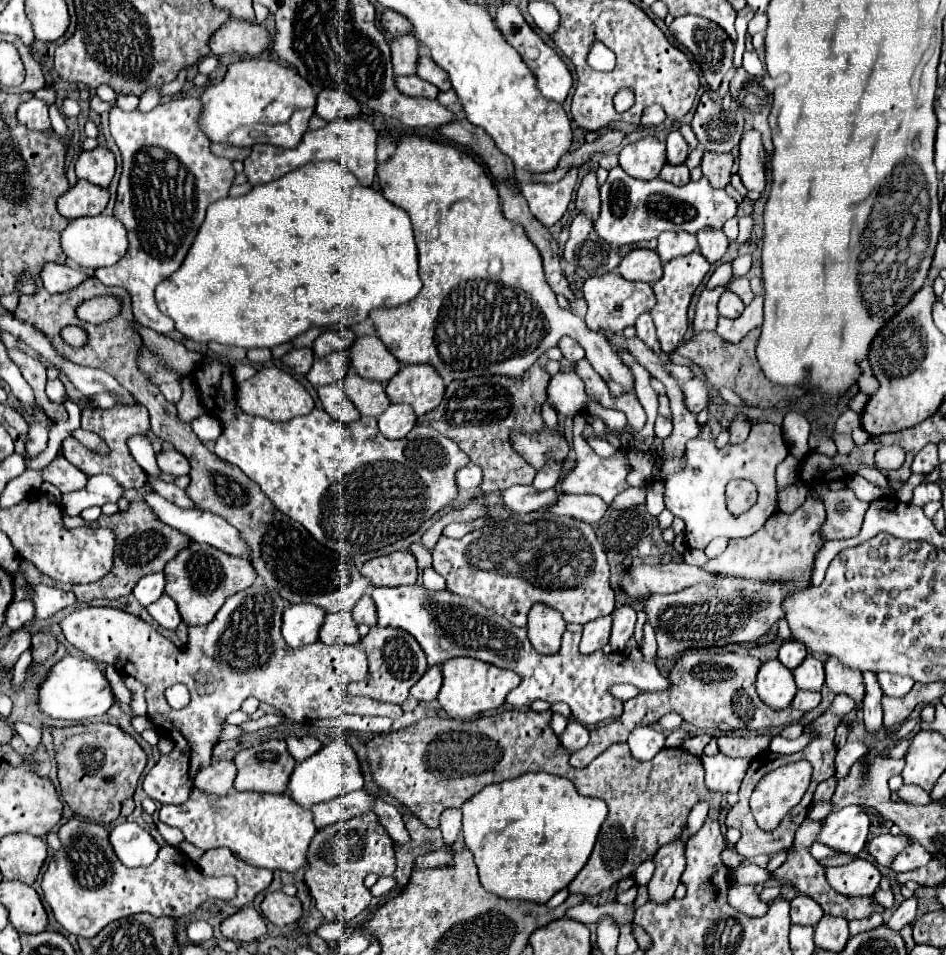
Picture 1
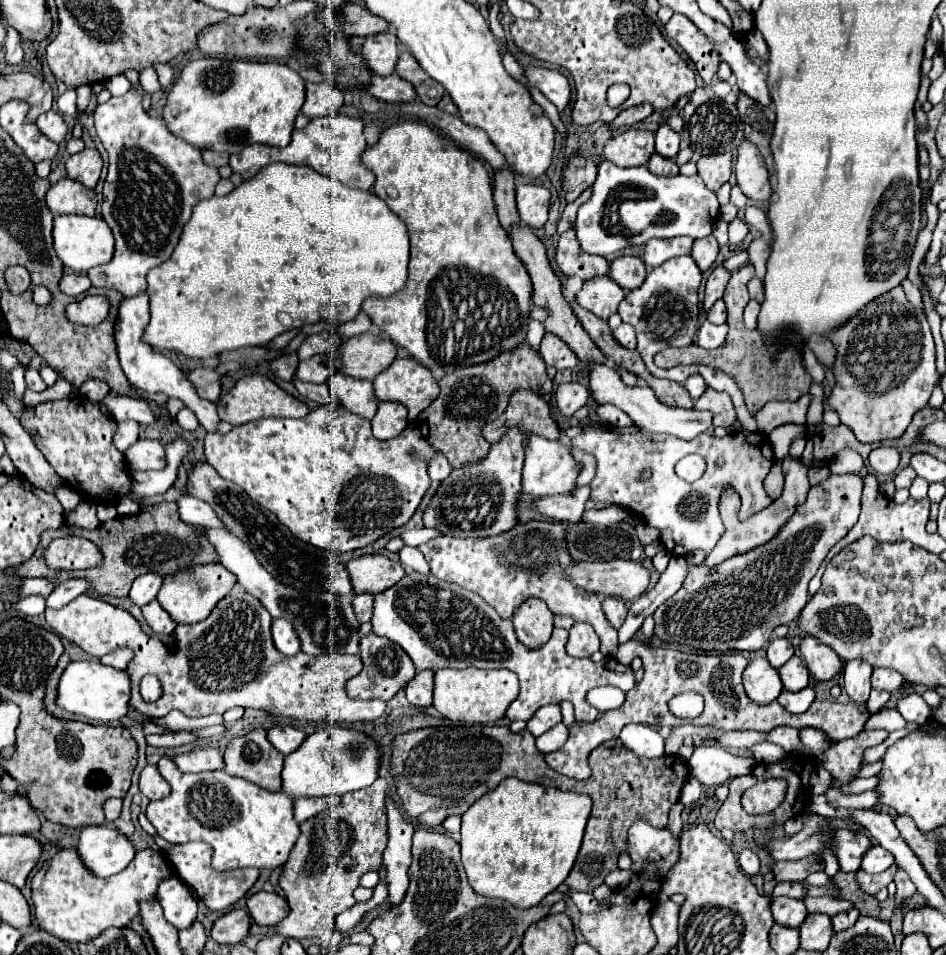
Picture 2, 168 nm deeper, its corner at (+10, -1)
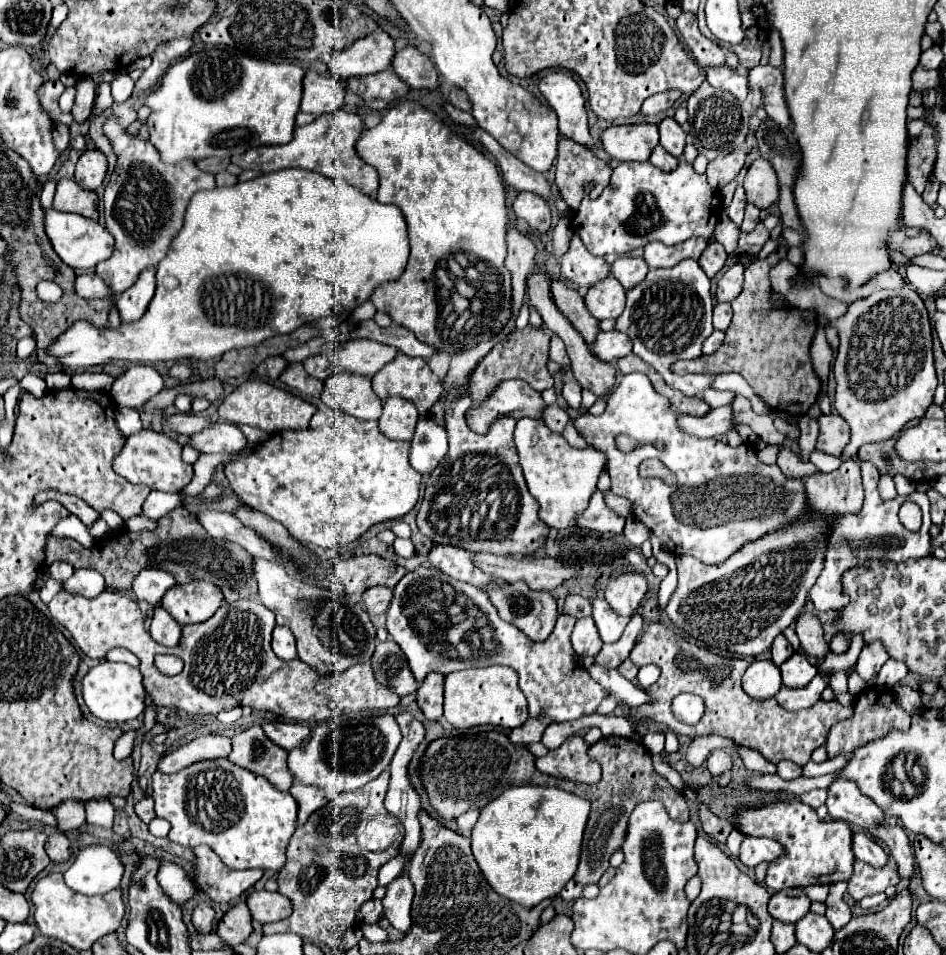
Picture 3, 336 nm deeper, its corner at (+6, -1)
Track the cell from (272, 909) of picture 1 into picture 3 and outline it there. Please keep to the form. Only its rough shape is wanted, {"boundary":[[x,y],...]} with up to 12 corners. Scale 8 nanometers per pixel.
{"boundary":[[253,891],[247,897],[251,917],[259,923],[291,915],[281,893]]}

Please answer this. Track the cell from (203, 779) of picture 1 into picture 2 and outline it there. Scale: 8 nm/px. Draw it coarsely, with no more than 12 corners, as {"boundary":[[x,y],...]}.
{"boundary":[[213,747],[175,755],[185,773],[223,769],[223,755]]}

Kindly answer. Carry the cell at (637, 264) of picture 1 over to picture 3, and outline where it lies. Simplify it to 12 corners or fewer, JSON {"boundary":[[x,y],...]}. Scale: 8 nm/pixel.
{"boundary":[[619,257],[611,265],[613,277],[633,289],[647,275],[639,257]]}

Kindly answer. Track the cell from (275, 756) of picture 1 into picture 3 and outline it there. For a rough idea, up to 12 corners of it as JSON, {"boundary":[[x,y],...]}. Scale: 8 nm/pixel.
{"boundary":[[259,725],[233,737],[229,761],[289,791],[287,751]]}

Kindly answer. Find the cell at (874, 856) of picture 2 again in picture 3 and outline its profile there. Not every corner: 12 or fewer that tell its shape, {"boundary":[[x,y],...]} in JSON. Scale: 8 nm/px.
{"boundary":[[853,833],[853,853],[875,867],[889,857],[875,839]]}

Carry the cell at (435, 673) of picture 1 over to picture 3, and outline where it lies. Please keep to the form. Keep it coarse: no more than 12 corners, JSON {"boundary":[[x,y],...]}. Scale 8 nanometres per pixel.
{"boundary":[[441,673],[427,675],[417,703],[431,721],[443,715]]}

